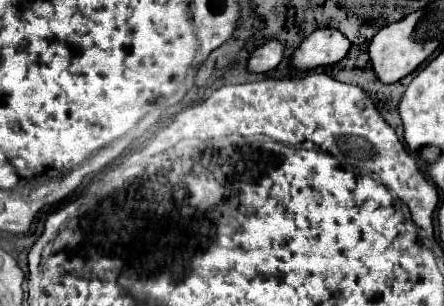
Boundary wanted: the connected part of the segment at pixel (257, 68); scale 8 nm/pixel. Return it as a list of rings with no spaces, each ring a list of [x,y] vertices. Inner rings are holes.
[[[270,40],[252,52],[252,56],[248,58],[246,70],[256,72],[256,74],[268,72],[268,70],[276,68],[282,58],[284,58],[284,44],[278,40]]]

